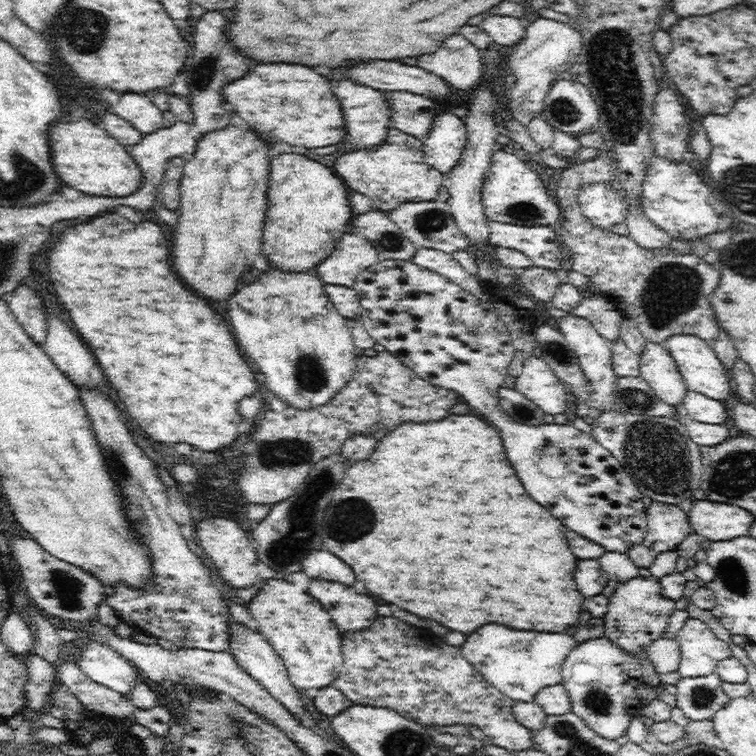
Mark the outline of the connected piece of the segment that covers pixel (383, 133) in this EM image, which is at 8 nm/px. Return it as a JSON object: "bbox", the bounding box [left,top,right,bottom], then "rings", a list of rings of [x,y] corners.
{"bbox":[332,80,392,146],"rings":[[[340,80],[336,86],[332,82],[332,90],[340,98],[340,104],[342,104],[342,110],[344,110],[346,130],[348,130],[346,142],[348,144],[354,144],[354,146],[382,144],[386,140],[389,129],[391,128],[392,105],[390,105],[388,93],[381,90],[374,90],[370,86],[356,84],[352,80]]]}

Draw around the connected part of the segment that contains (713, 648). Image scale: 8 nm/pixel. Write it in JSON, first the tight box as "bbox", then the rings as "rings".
{"bbox":[676,618,733,678],"rings":[[[698,618],[686,620],[676,641],[680,649],[677,671],[684,678],[713,674],[718,662],[733,656],[732,645],[717,638]]]}

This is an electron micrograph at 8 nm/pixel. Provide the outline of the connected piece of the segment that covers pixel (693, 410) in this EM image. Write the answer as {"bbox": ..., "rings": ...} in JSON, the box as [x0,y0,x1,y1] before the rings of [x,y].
{"bbox":[683,391,731,424],"rings":[[[693,391],[687,392],[683,403],[688,411],[688,419],[698,422],[723,424],[731,414],[722,401]]]}

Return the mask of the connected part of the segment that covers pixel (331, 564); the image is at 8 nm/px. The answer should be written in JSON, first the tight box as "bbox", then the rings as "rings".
{"bbox":[302,550,354,586],"rings":[[[320,550],[320,552],[312,552],[308,558],[302,560],[304,564],[304,574],[308,574],[310,578],[322,578],[322,576],[328,576],[328,578],[334,578],[342,584],[348,584],[352,586],[354,584],[354,574],[352,570],[340,560],[336,558],[334,554],[326,552],[326,550]]]}

